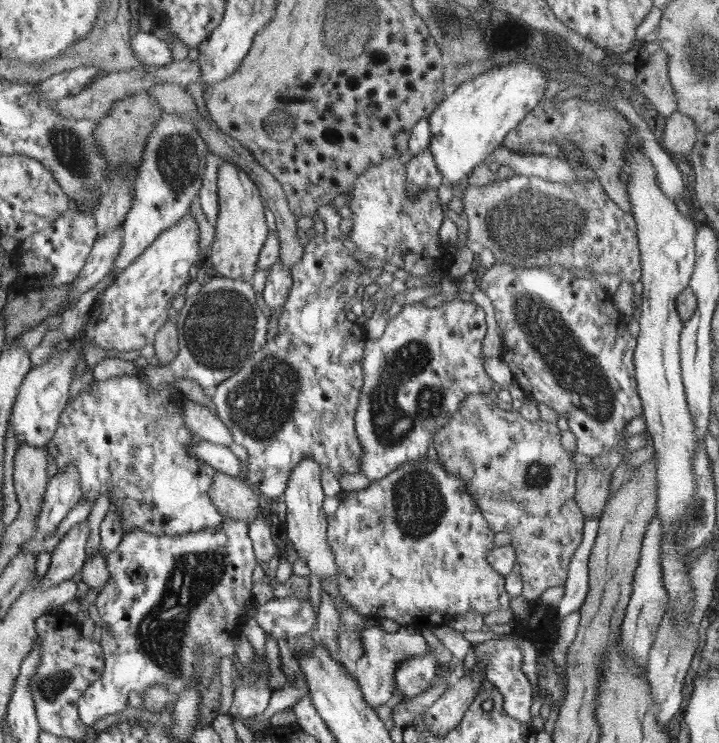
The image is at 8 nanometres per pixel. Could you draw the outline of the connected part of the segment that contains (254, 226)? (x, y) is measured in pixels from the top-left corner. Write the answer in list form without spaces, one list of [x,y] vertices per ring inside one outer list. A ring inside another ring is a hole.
[[[230,159],[220,160],[217,176],[218,218],[208,256],[222,277],[251,282],[254,264],[259,264],[260,251],[266,238],[270,238],[270,229],[264,222],[264,204],[256,183]]]

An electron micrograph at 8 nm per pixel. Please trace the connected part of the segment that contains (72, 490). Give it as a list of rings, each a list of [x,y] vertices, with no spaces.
[[[76,465],[62,467],[48,482],[44,508],[38,520],[38,533],[43,539],[54,534],[60,522],[81,501],[80,473]]]

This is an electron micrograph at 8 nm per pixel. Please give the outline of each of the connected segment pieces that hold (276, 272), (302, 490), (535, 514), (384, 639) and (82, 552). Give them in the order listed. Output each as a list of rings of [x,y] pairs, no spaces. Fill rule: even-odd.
[[[276,261],[268,271],[263,290],[263,300],[267,304],[267,309],[274,313],[276,308],[283,306],[288,298],[292,283],[291,269],[282,261]]]
[[[304,456],[299,466],[292,471],[288,479],[288,488],[284,491],[286,503],[287,523],[285,536],[288,545],[293,546],[300,557],[304,556],[310,568],[310,574],[316,575],[318,580],[334,578],[338,580],[338,566],[334,552],[328,546],[327,514],[323,510],[324,493],[320,484],[321,468],[310,456]]]
[[[476,394],[463,401],[450,423],[433,440],[438,461],[448,473],[464,479],[468,493],[483,512],[491,530],[512,536],[516,562],[520,564],[522,596],[528,600],[537,600],[544,590],[564,585],[570,560],[582,542],[585,517],[575,500],[577,469],[560,444],[560,432],[556,424],[542,419],[537,422],[524,420],[518,411],[500,408],[492,396]]]
[[[417,624],[400,626],[395,633],[387,633],[378,627],[364,627],[360,631],[365,654],[360,657],[355,666],[353,674],[358,678],[358,685],[364,692],[364,699],[374,710],[382,704],[389,704],[394,697],[394,684],[397,684],[394,672],[398,670],[400,662],[410,658],[424,657],[429,646],[419,631]]]
[[[88,519],[80,522],[70,533],[60,539],[54,547],[48,571],[43,576],[40,589],[50,589],[52,585],[71,579],[84,566],[86,560],[86,544],[90,540],[90,524]]]

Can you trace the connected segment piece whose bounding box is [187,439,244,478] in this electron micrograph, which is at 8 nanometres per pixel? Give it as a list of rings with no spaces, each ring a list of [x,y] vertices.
[[[198,440],[196,444],[187,448],[191,456],[204,460],[216,471],[228,473],[234,477],[242,476],[243,466],[237,456],[228,447],[218,446],[207,441]]]

